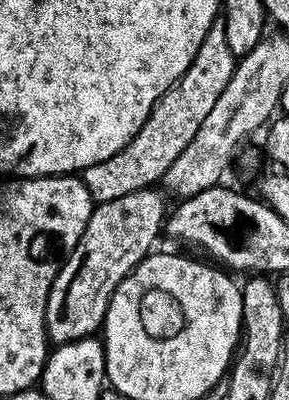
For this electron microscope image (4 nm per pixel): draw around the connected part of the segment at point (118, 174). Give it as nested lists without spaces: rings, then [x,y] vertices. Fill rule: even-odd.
[[[221,18],[214,20],[208,34],[204,34],[204,42],[192,58],[188,70],[184,70],[180,79],[158,99],[152,114],[148,114],[144,126],[140,126],[136,138],[132,138],[124,150],[112,154],[112,158],[104,158],[104,162],[96,162],[96,166],[88,166],[80,173],[95,205],[112,202],[112,198],[124,198],[124,194],[132,194],[161,181],[168,166],[180,158],[184,146],[192,142],[196,130],[200,130],[204,118],[208,118],[212,106],[216,106],[216,98],[220,98],[224,86],[228,86],[228,78],[232,78],[235,63],[232,50],[228,50],[224,22]]]

